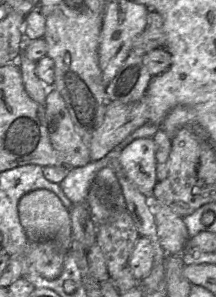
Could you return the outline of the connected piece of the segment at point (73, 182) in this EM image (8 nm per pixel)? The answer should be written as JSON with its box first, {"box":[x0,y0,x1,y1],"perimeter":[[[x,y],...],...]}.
{"box":[59,150,118,204],"perimeter":[[[114,150],[104,158],[90,161],[83,167],[70,168],[68,175],[59,184],[64,194],[73,204],[86,203],[90,185],[98,171],[118,159],[118,150]]]}

